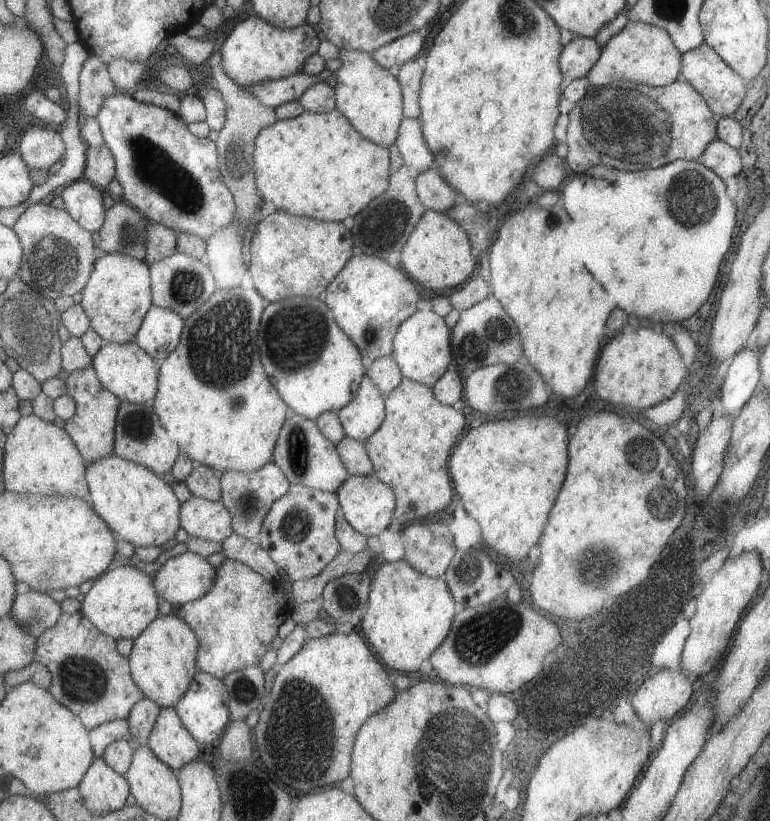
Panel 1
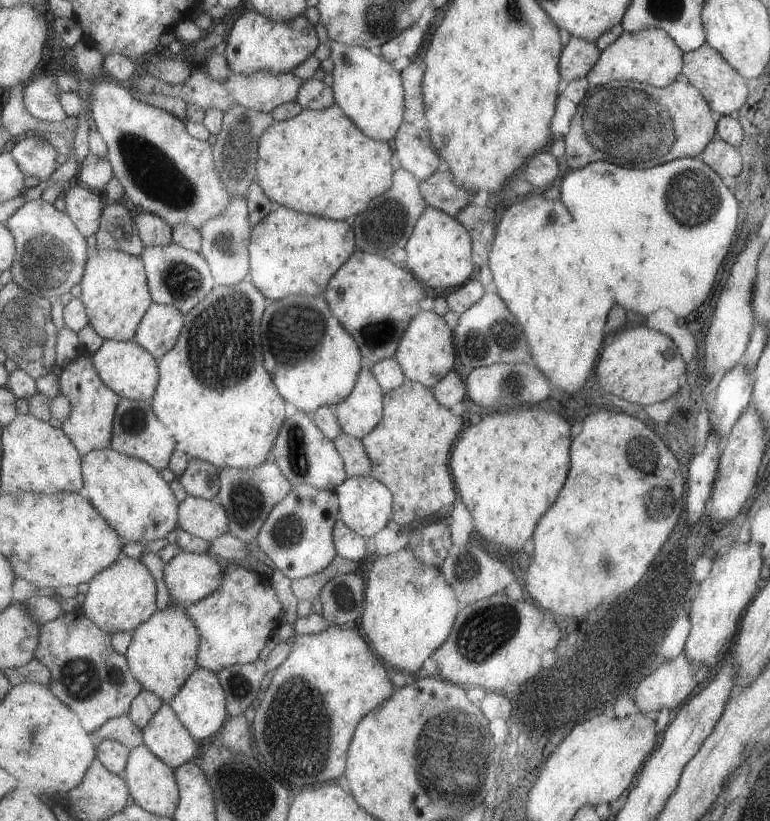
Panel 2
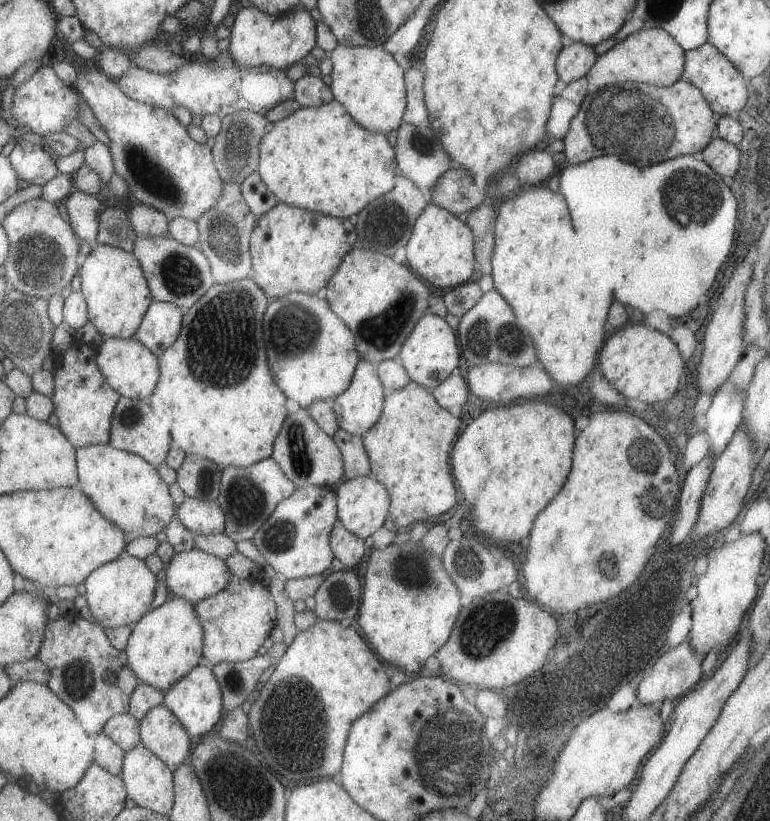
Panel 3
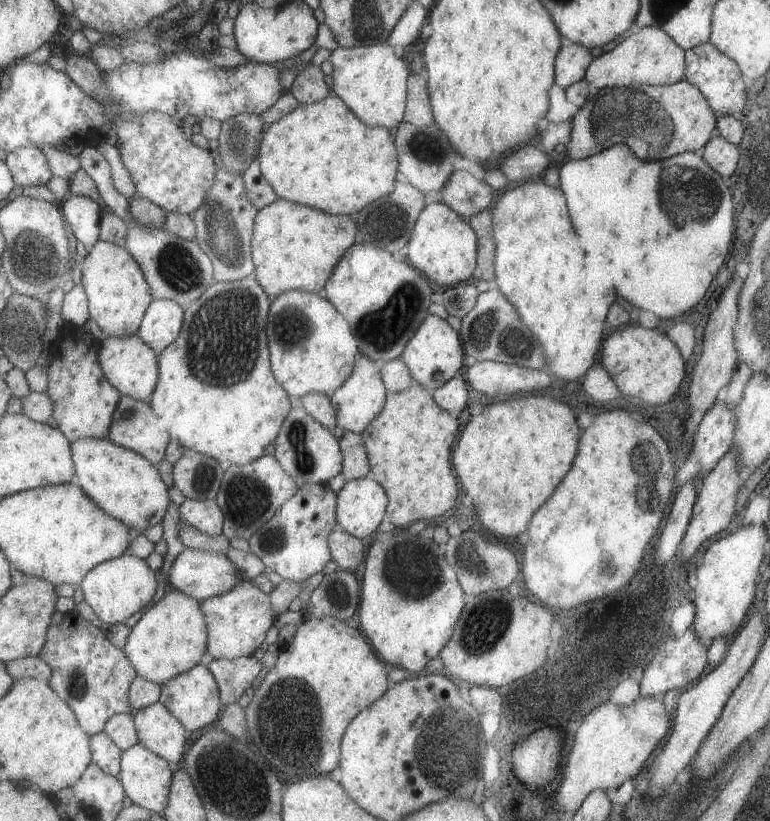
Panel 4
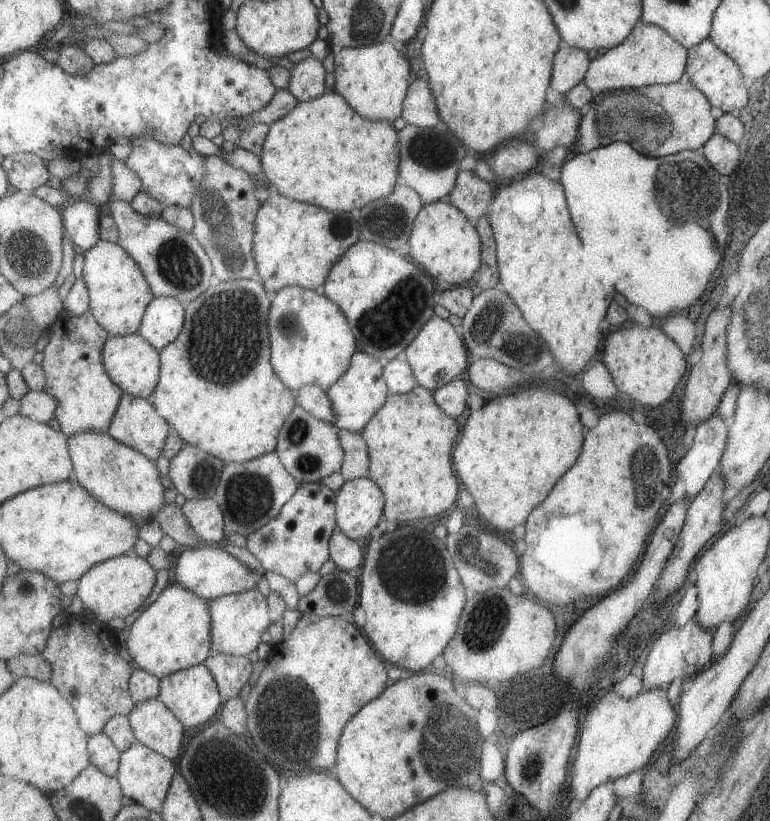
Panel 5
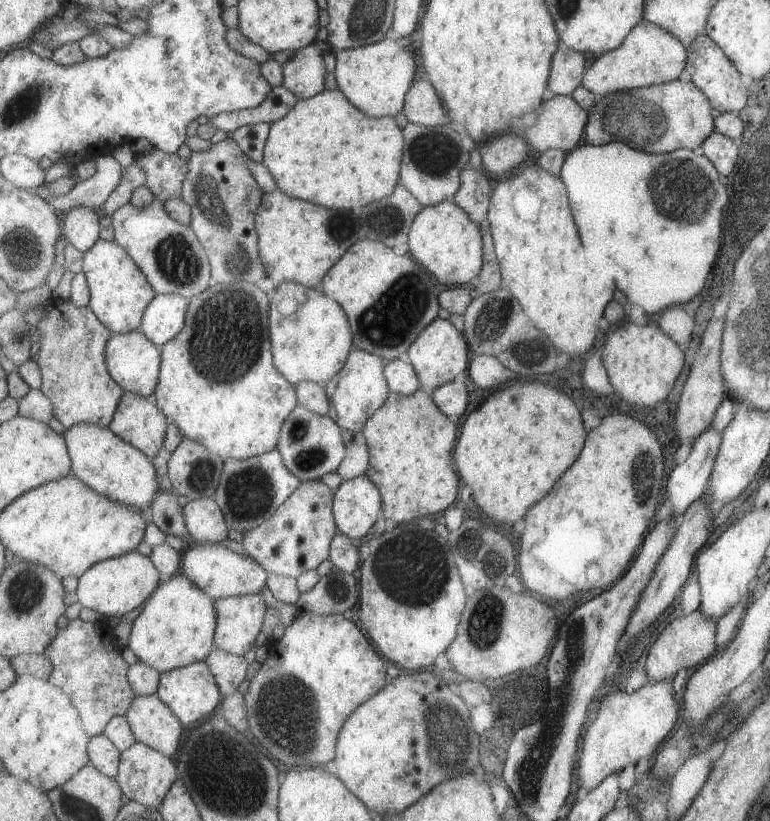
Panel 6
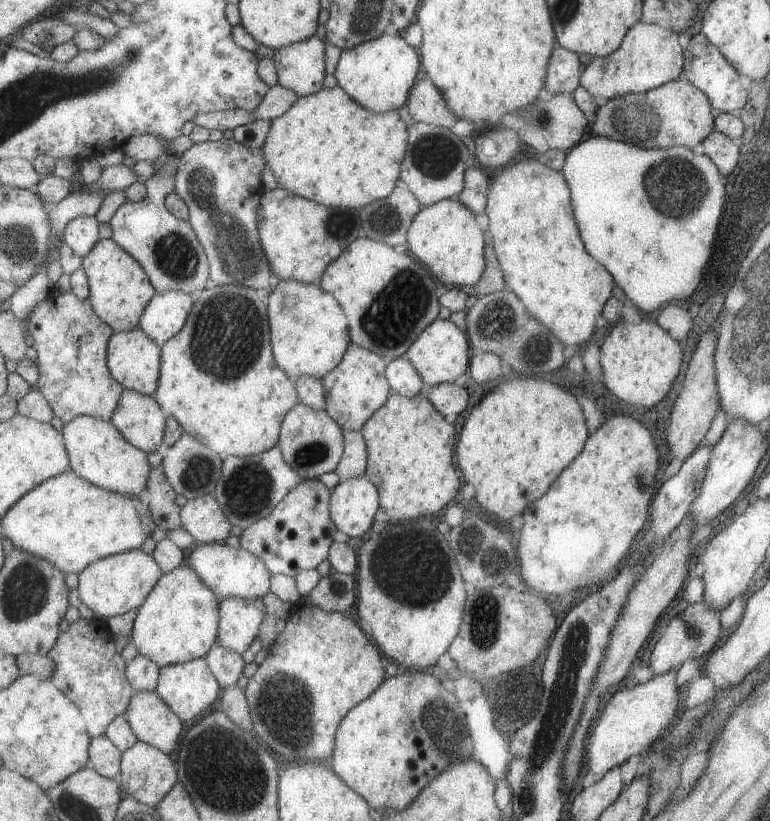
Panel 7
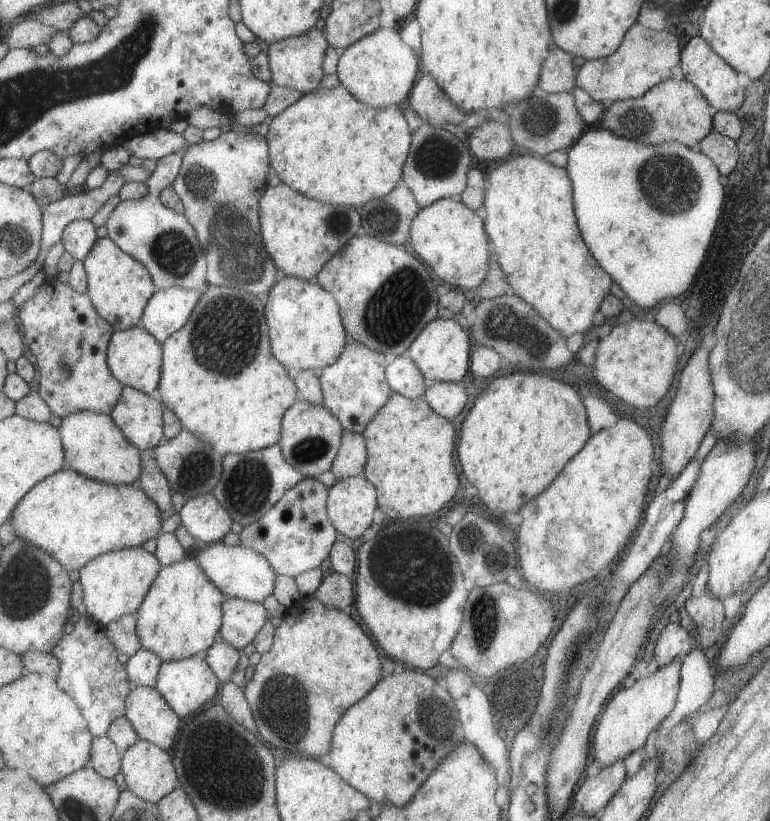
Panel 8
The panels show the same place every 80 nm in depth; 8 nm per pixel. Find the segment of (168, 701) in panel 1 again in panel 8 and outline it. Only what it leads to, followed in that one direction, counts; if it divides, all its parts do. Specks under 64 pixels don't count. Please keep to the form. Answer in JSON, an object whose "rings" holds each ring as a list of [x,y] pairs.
{"rings":[[[196,556],[162,566],[139,610],[137,628],[141,647],[159,654],[163,663],[207,653],[220,639],[227,597],[205,574]]]}

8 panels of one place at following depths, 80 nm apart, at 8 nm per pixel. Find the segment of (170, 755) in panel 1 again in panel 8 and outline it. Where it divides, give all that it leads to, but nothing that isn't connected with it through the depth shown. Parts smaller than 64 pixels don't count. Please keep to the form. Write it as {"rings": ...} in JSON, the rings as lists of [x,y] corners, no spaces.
{"rings":[[[133,687],[127,698],[126,717],[140,739],[171,750],[179,732],[181,718],[156,687]]]}

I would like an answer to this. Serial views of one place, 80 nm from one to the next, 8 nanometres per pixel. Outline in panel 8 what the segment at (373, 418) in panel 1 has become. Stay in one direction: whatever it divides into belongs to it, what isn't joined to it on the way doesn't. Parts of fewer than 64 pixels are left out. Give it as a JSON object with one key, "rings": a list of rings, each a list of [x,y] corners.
{"rings":[[[349,340],[341,358],[320,372],[324,406],[339,418],[344,430],[364,434],[373,418],[391,400],[394,391],[386,376],[389,361],[385,354],[376,352],[357,340]]]}

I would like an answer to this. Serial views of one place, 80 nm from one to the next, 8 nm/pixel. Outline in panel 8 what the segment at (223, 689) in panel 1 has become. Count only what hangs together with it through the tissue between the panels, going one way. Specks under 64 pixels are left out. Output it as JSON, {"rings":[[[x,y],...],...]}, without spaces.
{"rings":[[[196,655],[189,659],[165,662],[158,677],[157,689],[165,696],[165,700],[180,715],[180,718],[191,716],[197,710],[220,694],[221,680],[213,668],[207,663],[204,655]]]}

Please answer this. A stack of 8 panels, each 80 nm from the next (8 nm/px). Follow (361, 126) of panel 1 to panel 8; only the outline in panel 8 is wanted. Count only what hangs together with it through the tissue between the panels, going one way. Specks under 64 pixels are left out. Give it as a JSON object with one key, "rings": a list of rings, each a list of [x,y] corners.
{"rings":[[[398,27],[379,28],[377,32],[361,38],[342,54],[340,66],[338,69],[338,78],[340,83],[351,90],[355,98],[360,99],[364,104],[375,106],[376,108],[387,108],[387,106],[406,105],[413,88],[417,83],[417,74],[419,74],[419,63],[421,57],[413,50],[413,39],[405,36]]]}

